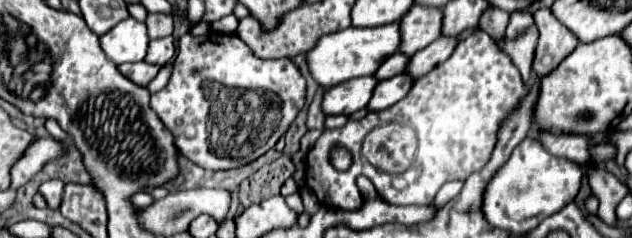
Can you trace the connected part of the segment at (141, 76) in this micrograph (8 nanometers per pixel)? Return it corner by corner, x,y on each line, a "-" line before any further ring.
139,61
139,63
123,63
123,65
119,65
119,71
121,71
127,79
131,79
133,83
143,85
143,87
157,75
159,69
161,69
159,65
151,65
151,63
145,63
145,61

